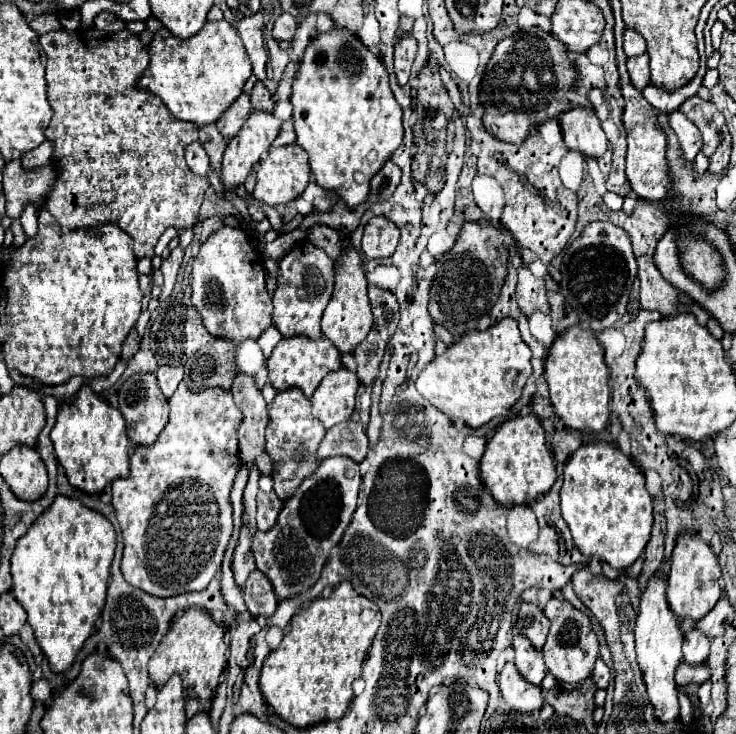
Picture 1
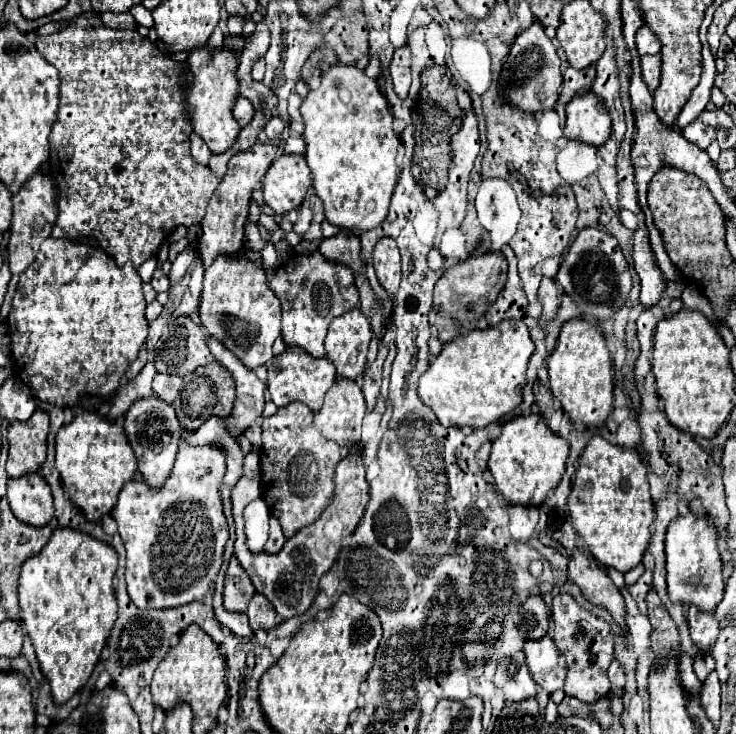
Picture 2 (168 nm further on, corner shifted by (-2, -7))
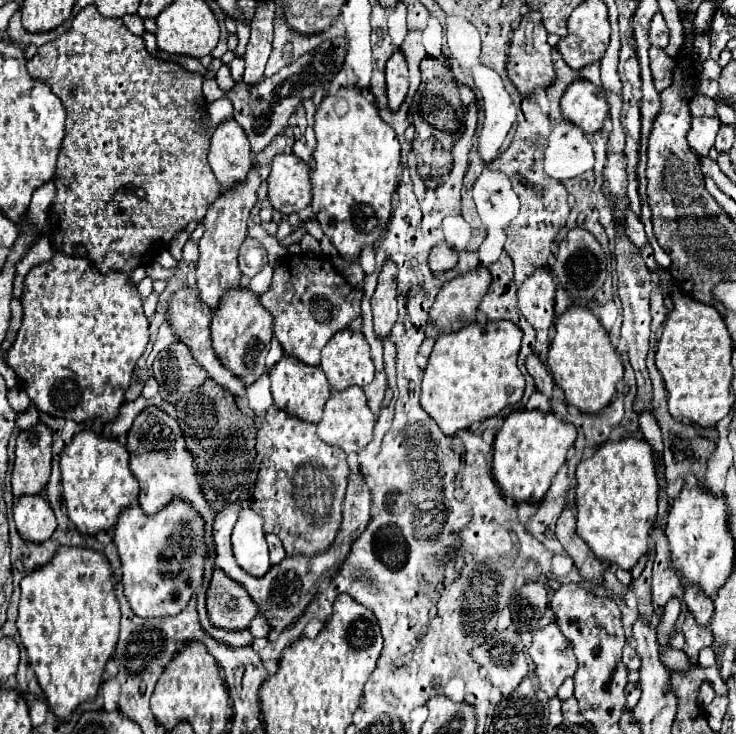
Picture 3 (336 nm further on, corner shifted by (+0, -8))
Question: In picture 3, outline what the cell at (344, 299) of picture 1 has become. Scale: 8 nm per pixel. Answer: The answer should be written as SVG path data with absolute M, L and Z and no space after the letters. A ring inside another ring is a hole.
M339 330L321 352L321 370L327 374L333 390L345 390L353 384L367 386L375 368L363 332Z

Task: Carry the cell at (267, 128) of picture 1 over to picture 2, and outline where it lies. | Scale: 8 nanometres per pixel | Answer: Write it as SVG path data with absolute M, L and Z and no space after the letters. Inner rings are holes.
M255 143L249 151L243 151L231 157L227 165L227 173L221 179L219 187L215 189L207 205L207 215L201 221L201 237L197 245L199 245L199 257L203 261L203 267L209 267L219 255L233 257L243 249L243 229L249 215L251 193L257 187L257 183L261 183L269 165L277 157L277 151L279 147L273 143L263 143L263 145Z

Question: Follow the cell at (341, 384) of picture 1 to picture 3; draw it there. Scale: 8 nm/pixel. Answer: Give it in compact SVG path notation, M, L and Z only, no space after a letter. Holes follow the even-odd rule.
M351 386L341 392L337 392L337 390L331 392L331 398L327 400L325 410L323 410L323 418L317 424L317 434L323 442L341 448L345 454L351 454L351 452L359 452L361 448L367 446L367 442L371 440L371 434L373 434L373 426L375 426L375 416L367 406L363 388Z

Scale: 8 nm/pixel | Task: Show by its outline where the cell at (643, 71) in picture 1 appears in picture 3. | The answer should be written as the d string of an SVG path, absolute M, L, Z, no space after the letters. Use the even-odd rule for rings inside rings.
M649 48L649 60L651 60L651 74L655 88L661 92L671 82L671 70L675 66L675 60L669 58L661 48Z

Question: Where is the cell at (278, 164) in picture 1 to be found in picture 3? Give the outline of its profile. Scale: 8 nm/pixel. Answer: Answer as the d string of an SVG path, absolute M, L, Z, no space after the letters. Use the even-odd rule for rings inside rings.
M279 154L273 158L269 184L269 202L281 214L297 214L311 202L309 166L295 154Z

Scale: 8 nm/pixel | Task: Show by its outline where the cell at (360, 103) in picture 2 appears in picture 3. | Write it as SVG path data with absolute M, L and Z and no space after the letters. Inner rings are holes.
M343 86L337 90L337 94L327 94L315 112L315 136L317 146L313 150L315 170L311 172L311 184L313 184L313 214L321 222L321 230L333 246L339 250L339 254L347 260L357 260L361 246L373 244L379 236L381 226L389 218L391 210L391 192L397 188L397 170L399 170L399 138L395 130L385 124L379 116L379 108L375 102L367 102L365 96L357 86ZM337 98L345 98L347 112L337 112Z

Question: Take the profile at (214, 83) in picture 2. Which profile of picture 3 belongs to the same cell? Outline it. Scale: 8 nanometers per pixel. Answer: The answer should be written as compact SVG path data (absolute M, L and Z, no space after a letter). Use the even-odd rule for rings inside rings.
M225 120L213 132L209 164L223 190L243 180L251 168L251 146L245 130L235 120Z

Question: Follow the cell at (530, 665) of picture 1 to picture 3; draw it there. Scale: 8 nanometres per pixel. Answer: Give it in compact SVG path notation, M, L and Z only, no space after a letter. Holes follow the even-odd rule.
M547 624L533 632L529 656L535 662L535 672L541 682L541 690L553 698L559 686L575 674L575 656L567 638L561 636L557 624Z

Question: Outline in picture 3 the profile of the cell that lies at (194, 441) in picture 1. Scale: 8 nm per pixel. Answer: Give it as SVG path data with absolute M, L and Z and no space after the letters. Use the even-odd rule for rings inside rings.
M173 498L153 516L147 516L141 506L125 508L115 524L113 542L121 558L125 596L137 616L175 616L203 584L203 566L209 560L205 520L183 498Z

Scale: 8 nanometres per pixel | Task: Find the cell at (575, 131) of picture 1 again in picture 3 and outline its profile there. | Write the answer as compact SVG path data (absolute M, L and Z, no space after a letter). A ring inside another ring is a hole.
M575 80L561 98L561 114L585 134L593 134L603 128L609 116L605 92L589 80Z

